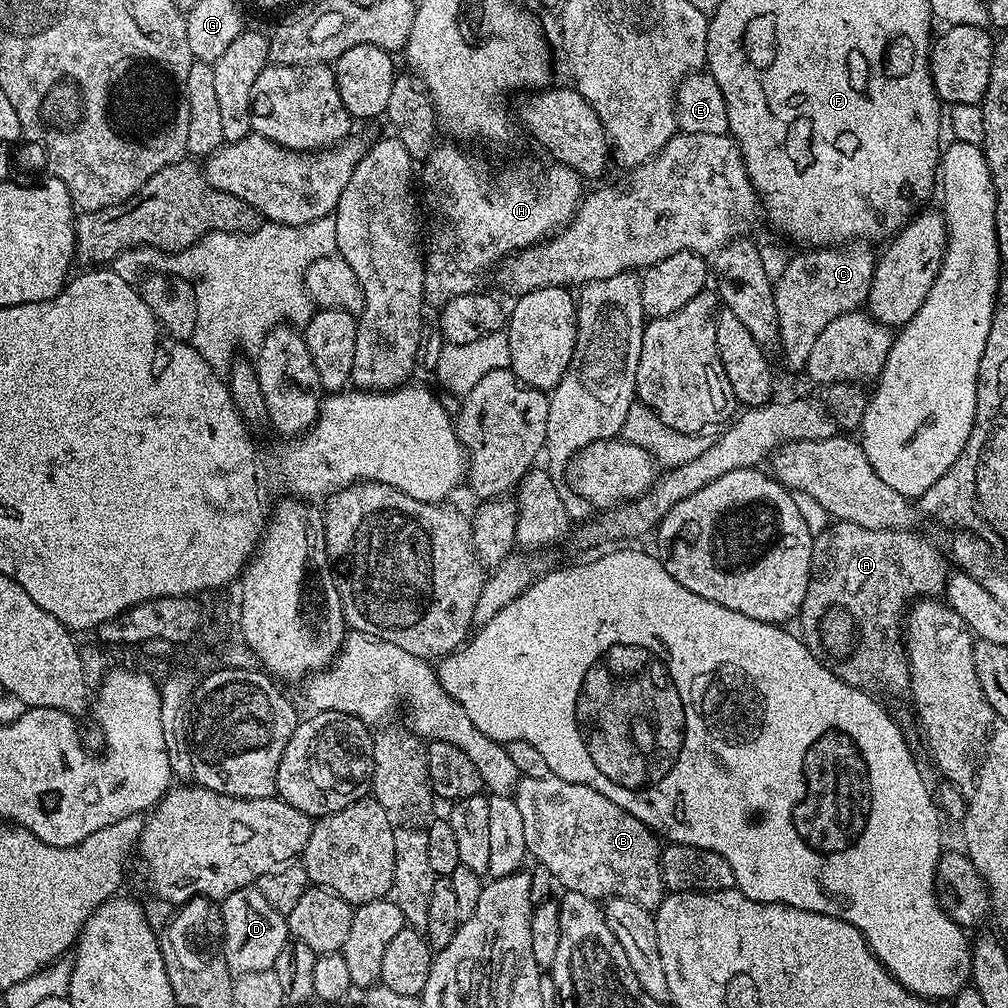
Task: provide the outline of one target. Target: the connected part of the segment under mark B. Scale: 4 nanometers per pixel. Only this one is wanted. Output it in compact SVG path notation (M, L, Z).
M551 774L546 778L521 776L514 799L522 813L522 826L526 829L528 856L546 866L561 889L586 894L597 902L614 896L630 898L630 902L638 902L638 906L649 910L664 901L666 889L660 873L661 841L652 829L638 822L634 814L626 814L622 806L614 806L614 802L590 786L566 782Z

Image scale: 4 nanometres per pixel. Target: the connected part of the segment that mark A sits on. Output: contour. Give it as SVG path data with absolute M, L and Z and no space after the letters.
M832 522L812 541L812 577L800 607L799 631L805 646L822 657L824 665L842 682L865 690L907 689L910 677L902 639L904 617L913 602L939 597L945 588L944 556L916 530L866 530L854 522Z

